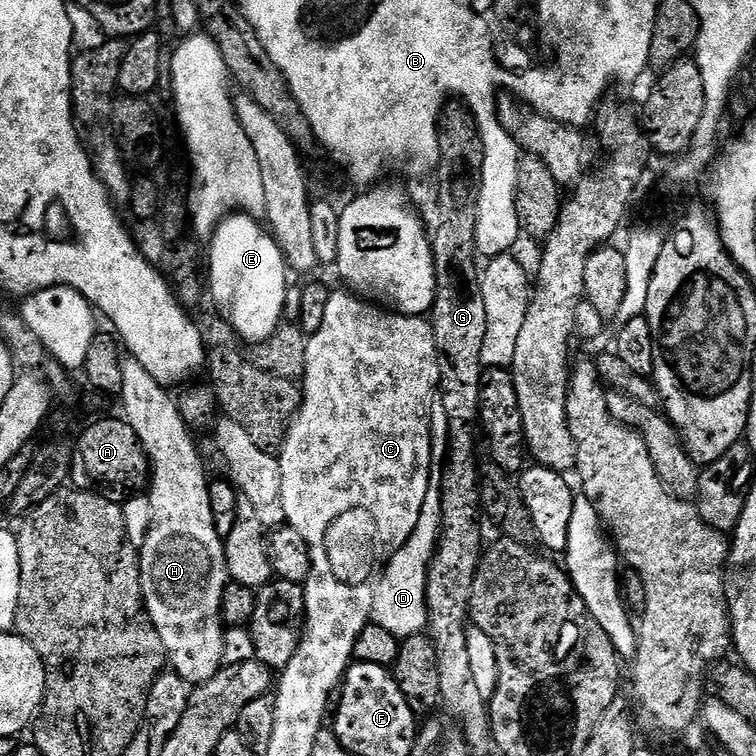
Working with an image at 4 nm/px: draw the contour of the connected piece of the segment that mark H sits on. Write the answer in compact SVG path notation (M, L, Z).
M125 359L122 366L122 390L119 403L124 403L123 419L134 426L134 434L142 442L150 465L150 491L148 501L152 507L150 530L139 545L140 585L144 591L144 605L162 638L162 646L168 651L171 671L195 686L204 684L218 674L224 664L224 634L226 625L222 618L222 594L230 583L228 563L224 553L225 539L218 536L211 513L210 476L204 473L200 452L192 441L189 424L180 413L180 405L167 387L159 384L142 367L142 362Z

